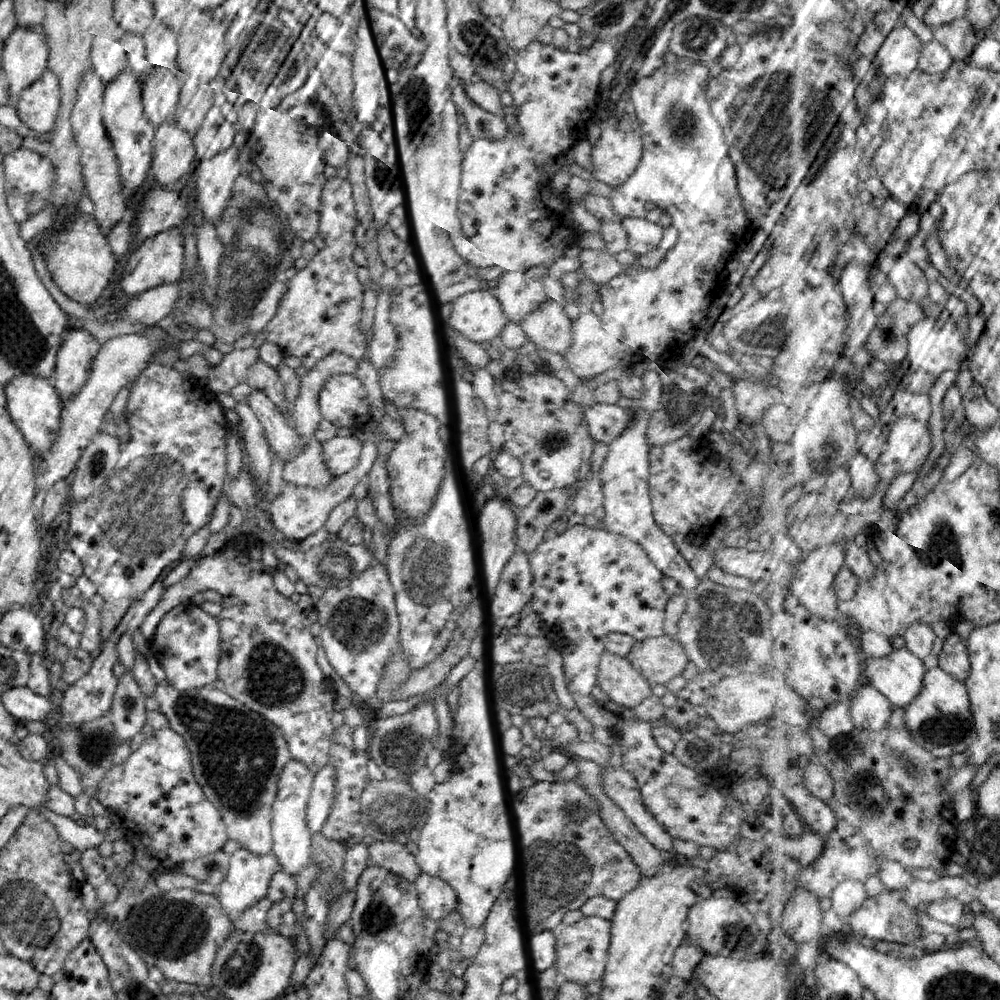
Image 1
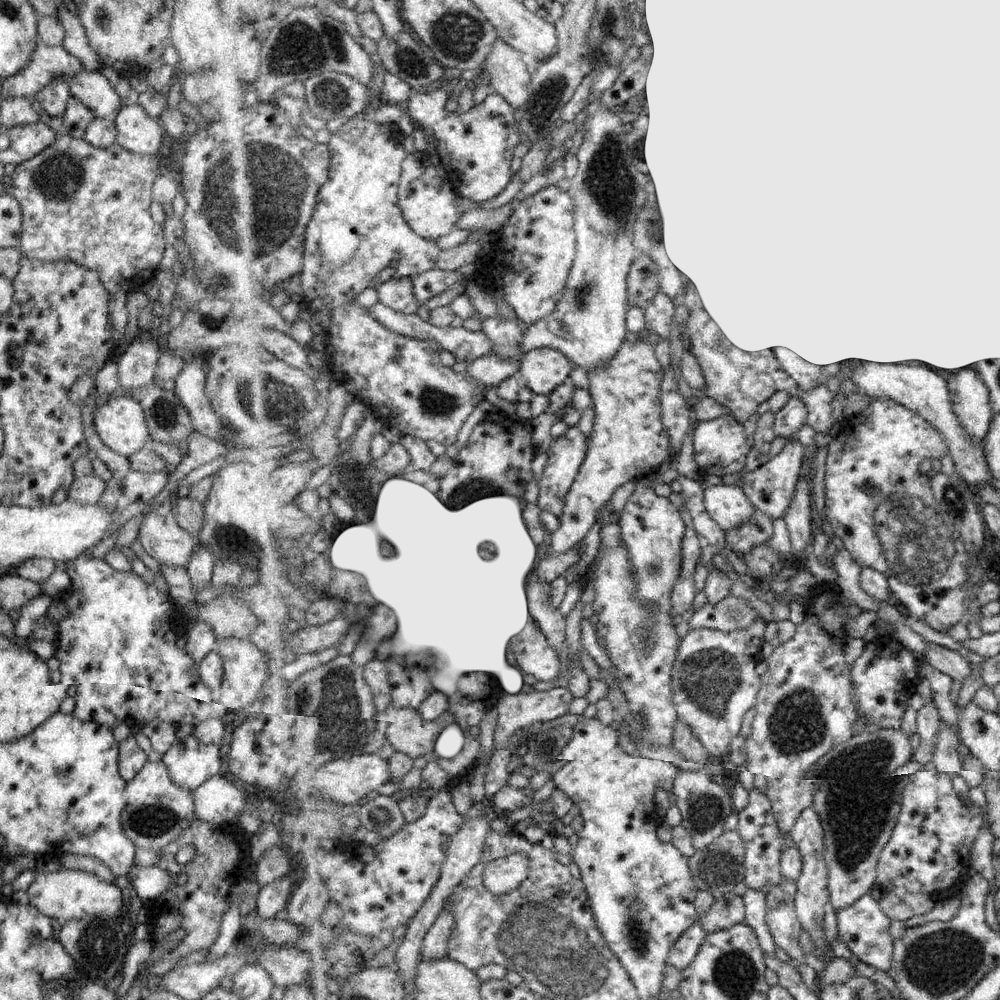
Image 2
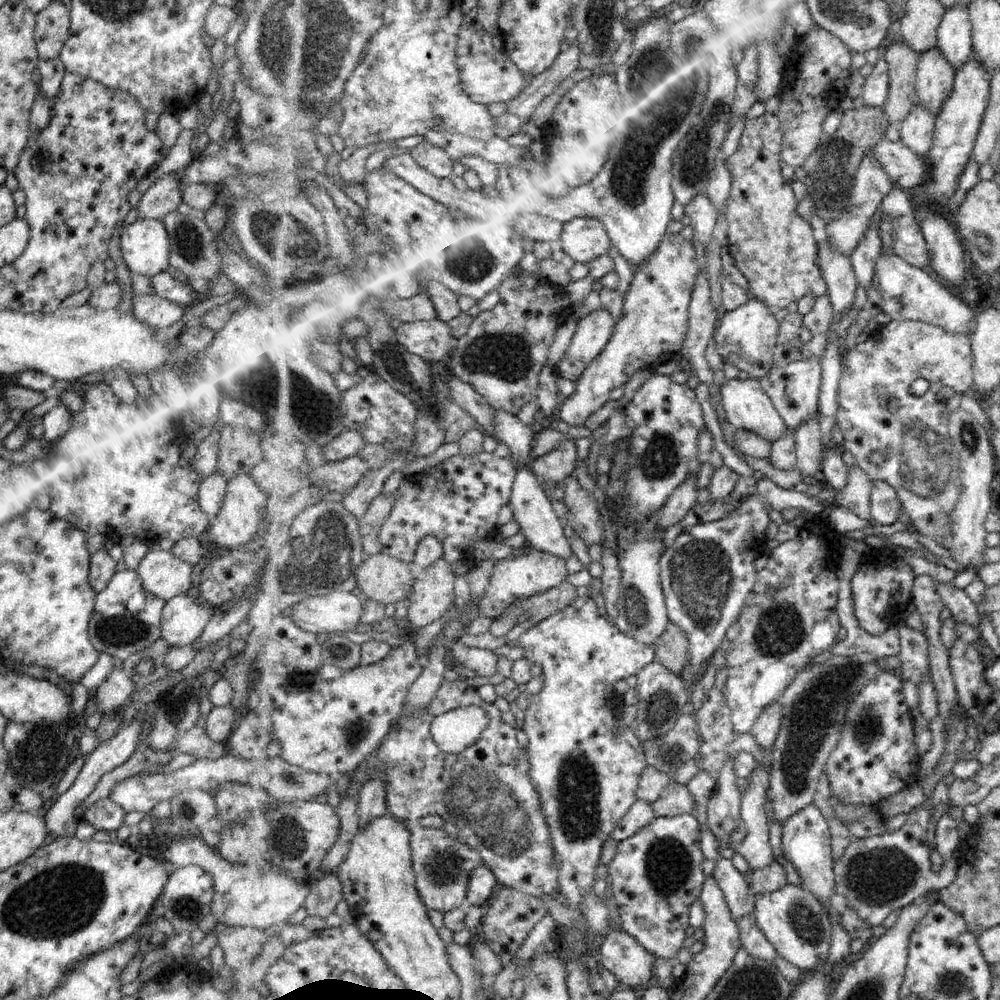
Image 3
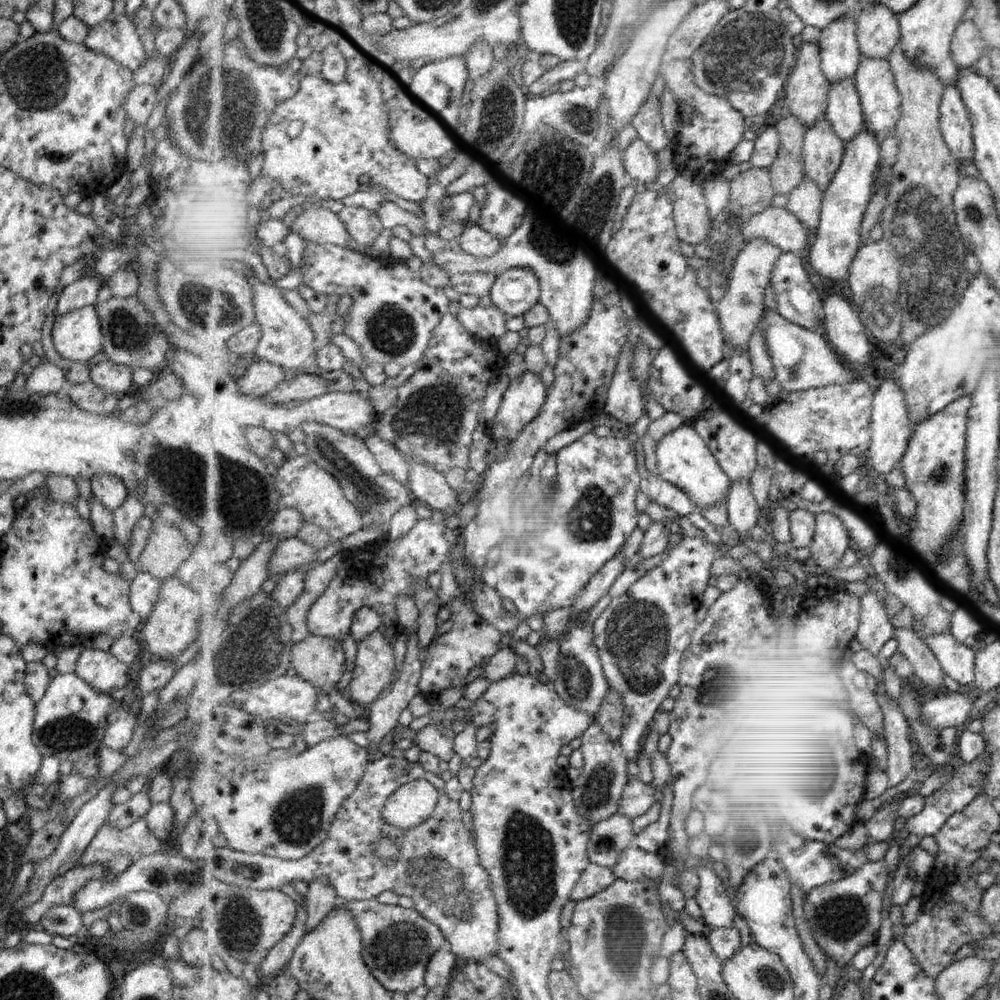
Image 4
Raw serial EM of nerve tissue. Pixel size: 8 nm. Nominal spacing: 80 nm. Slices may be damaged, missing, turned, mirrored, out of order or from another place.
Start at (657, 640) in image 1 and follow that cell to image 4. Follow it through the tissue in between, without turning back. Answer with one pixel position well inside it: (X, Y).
(321, 660)

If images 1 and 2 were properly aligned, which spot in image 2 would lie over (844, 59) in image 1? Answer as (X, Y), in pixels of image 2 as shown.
(192, 133)

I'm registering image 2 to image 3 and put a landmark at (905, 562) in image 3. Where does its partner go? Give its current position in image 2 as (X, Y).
(907, 643)

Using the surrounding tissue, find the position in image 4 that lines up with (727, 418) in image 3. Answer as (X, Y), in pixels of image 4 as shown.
(661, 469)

